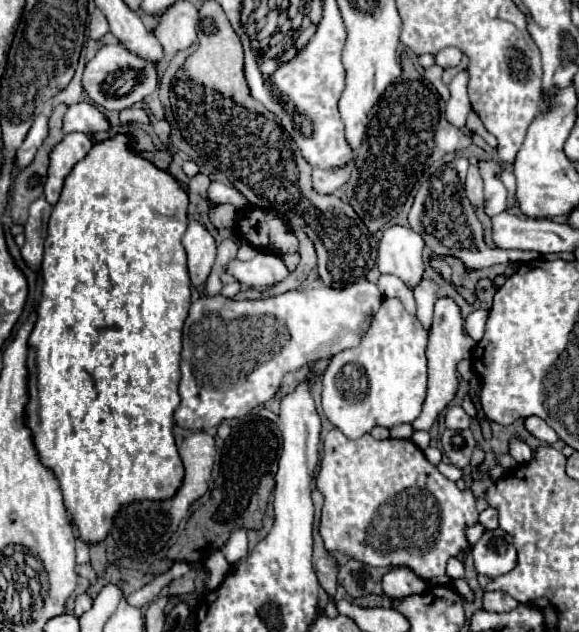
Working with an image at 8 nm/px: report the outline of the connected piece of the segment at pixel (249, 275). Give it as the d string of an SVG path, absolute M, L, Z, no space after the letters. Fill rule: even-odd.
M259 252L249 262L241 262L239 258L233 258L227 262L225 272L249 288L273 286L283 278L287 278L289 274L285 264L273 252Z

